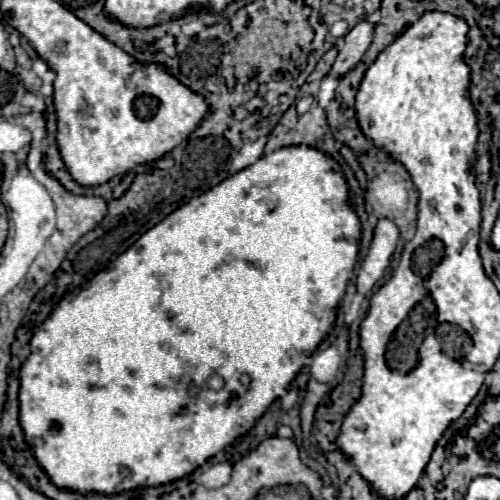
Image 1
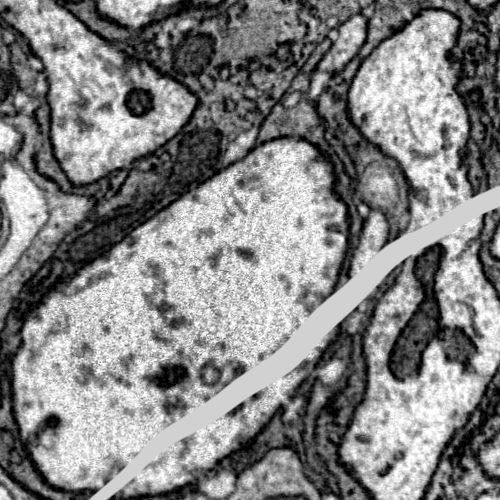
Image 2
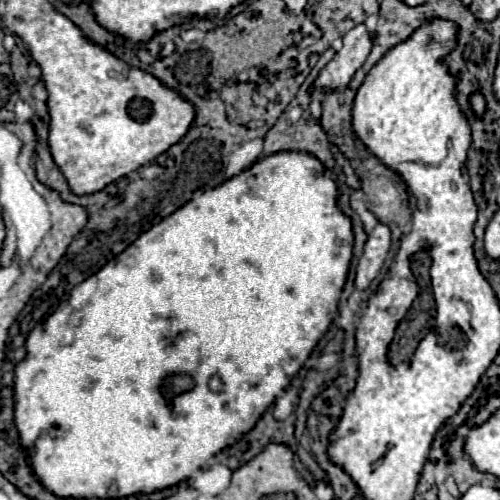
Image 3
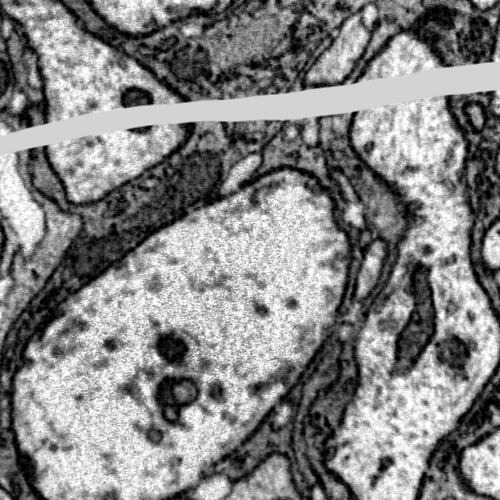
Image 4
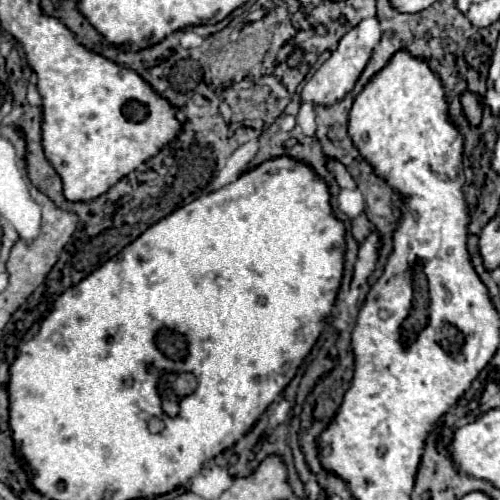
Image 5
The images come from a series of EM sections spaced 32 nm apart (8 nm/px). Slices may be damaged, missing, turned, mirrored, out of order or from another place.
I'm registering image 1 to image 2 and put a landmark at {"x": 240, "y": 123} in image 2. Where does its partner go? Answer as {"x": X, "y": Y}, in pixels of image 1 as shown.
{"x": 246, "y": 132}

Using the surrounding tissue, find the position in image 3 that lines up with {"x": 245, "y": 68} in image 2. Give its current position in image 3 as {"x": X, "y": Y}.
{"x": 251, "y": 77}

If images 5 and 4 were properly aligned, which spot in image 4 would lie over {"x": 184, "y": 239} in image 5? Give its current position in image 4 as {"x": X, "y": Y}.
{"x": 184, "y": 247}

